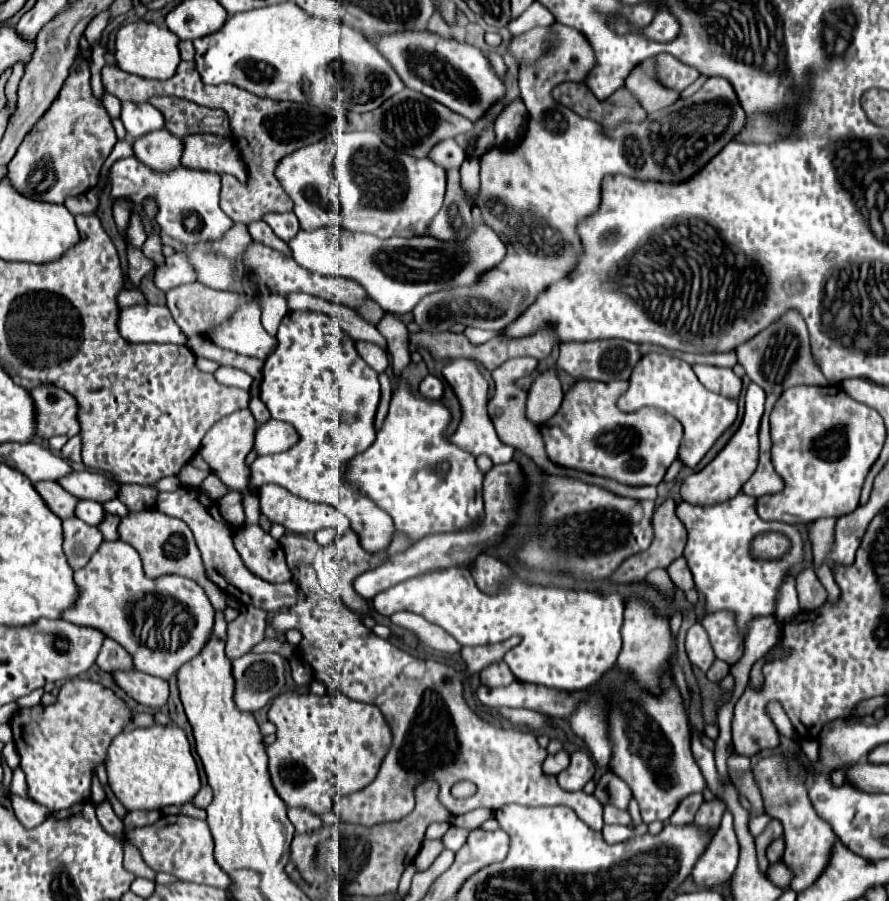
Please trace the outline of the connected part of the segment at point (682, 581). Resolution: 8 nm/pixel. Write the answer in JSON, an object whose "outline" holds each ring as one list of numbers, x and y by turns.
{"outline":[[683,556,677,558,677,560,667,568,667,572,669,572,671,582,685,592,687,600,689,600,691,604,697,604,699,596,697,596,697,592,695,592,695,588,693,588,695,584,693,584,693,578,691,578,691,572,689,572,689,568,687,568,685,558,683,558]]}

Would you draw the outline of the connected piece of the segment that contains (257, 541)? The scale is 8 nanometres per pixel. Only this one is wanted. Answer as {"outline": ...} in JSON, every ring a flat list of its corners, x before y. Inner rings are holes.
{"outline":[[243,524,233,534,233,544,243,564,261,580,281,584,291,580,281,544,257,524]]}

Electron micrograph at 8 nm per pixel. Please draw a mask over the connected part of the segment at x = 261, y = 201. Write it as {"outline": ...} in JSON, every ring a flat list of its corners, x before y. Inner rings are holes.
{"outline":[[181,62,177,66,177,72,169,80,147,80,135,74,127,74,119,70,113,64,105,64,103,70,103,88,117,96,119,100,129,102,147,102,151,96,177,96,201,106,209,108,221,108,229,116,231,124,231,136,241,152,241,158,247,166,249,178,247,182,231,180,231,176,221,176,221,210,233,220,241,224,249,224,247,230,255,242,261,242,269,248,275,248,289,256,289,246,273,234,273,230,261,220,267,212,289,212,293,210,293,202,289,202,287,194,281,190,281,184,277,182,273,170,277,168,277,162,297,150,299,146,309,146,323,138,327,134,325,116,321,116,321,110,311,104,297,104,297,102,275,102,269,98,257,98,249,94,247,90,241,90,233,84,219,84,219,86,207,86,201,82,201,76,195,68,191,68,191,62]]}

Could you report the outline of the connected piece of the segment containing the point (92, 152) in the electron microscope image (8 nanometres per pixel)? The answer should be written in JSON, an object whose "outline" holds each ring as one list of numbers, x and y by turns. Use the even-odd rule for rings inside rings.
{"outline":[[77,54,59,96,37,120,9,162,7,176,17,192,35,200,51,198,53,204,63,204,69,196,85,194,97,186,99,170,111,154,117,136,107,110,91,92,89,78,89,64]]}

